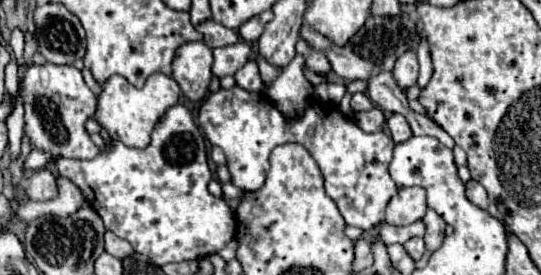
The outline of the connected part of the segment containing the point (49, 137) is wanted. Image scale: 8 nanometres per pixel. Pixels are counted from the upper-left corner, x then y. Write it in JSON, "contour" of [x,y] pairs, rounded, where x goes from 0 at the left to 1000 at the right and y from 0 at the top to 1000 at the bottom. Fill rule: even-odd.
{"contour":[[[48,233],[44,276],[37,284],[37,342],[44,364],[44,487],[59,538],[92,553],[96,596],[107,575],[174,575],[181,531],[159,465],[157,444],[170,429],[181,356],[159,313],[148,255],[137,240],[104,233]]]}

